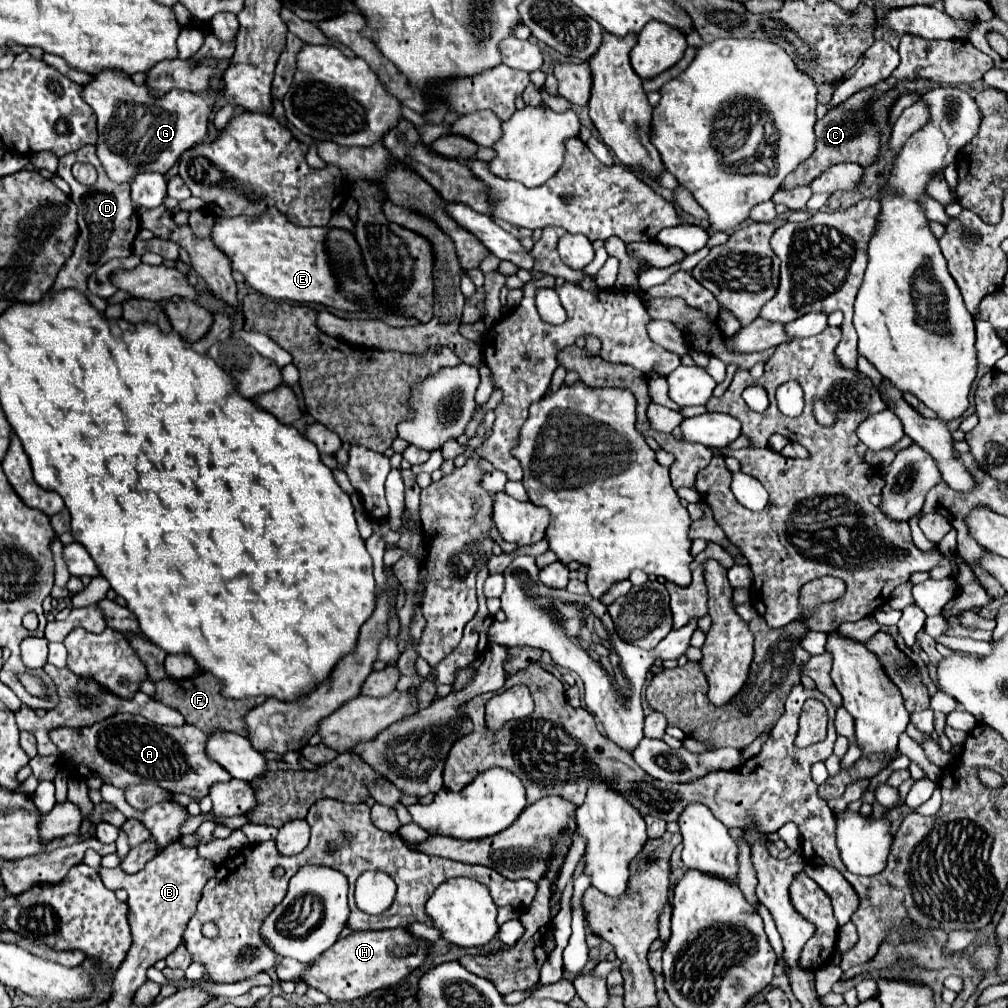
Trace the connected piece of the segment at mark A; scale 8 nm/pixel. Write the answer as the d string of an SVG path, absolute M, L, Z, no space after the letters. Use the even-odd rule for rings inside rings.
M115 714L93 726L53 730L49 732L49 738L63 756L77 764L81 776L99 776L103 784L113 784L121 790L129 784L155 784L173 794L203 798L213 784L229 782L233 778L223 766L207 756L207 736L189 724L183 728L163 728L141 716Z

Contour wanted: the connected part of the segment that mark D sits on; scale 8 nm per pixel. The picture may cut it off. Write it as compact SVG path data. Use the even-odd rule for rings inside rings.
M93 146L87 148L79 148L79 152L67 154L63 158L59 158L59 170L57 176L61 176L69 186L71 186L71 200L75 200L75 204L79 206L79 236L77 236L77 244L73 250L73 256L67 260L67 264L59 270L57 280L53 284L51 290L63 290L69 286L77 286L79 290L83 290L85 294L89 294L87 290L87 278L105 262L113 260L113 258L127 258L133 254L133 240L139 232L139 214L135 212L131 198L129 198L129 184L117 184L111 182L95 154ZM75 162L89 162L97 168L97 184L95 186L83 186L79 184L73 174L71 174L71 166Z

